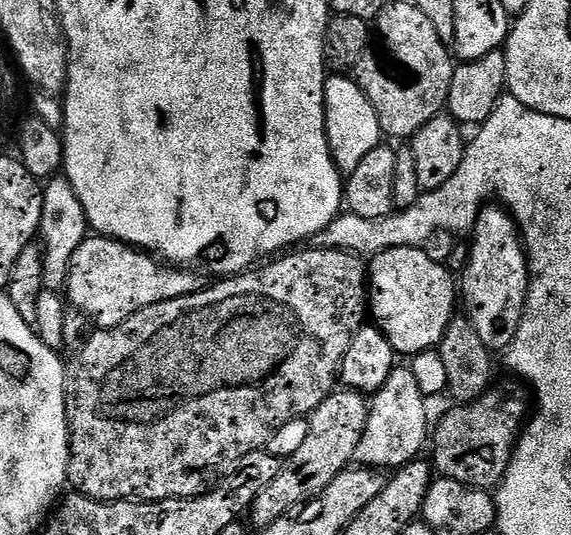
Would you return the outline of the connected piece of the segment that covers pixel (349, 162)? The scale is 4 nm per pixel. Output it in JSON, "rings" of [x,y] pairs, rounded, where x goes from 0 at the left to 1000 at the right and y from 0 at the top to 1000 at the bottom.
{"rings":[[[583,136],[569,150],[569,254],[590,318],[599,323],[629,316],[636,293],[643,293],[650,279],[669,273],[671,247],[657,196],[650,196],[623,146],[609,138]]]}

